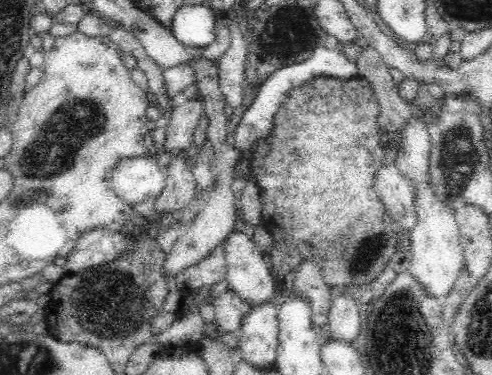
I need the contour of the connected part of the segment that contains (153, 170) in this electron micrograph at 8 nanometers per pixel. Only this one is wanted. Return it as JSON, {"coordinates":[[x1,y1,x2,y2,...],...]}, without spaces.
{"coordinates":[[155,154,123,158,112,174,112,188,127,205,145,203,157,197,166,179,155,161]]}

